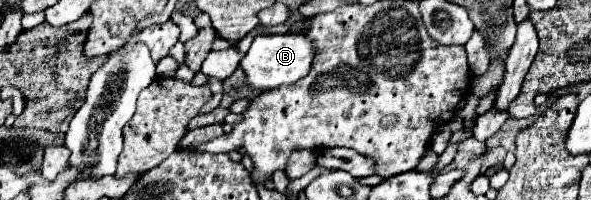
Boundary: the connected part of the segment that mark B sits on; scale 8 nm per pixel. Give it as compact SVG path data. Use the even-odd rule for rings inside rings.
M258 35L254 37L248 53L240 61L240 67L244 69L246 83L250 89L276 89L282 85L296 83L310 71L310 63L314 57L314 47L310 39L304 35Z

